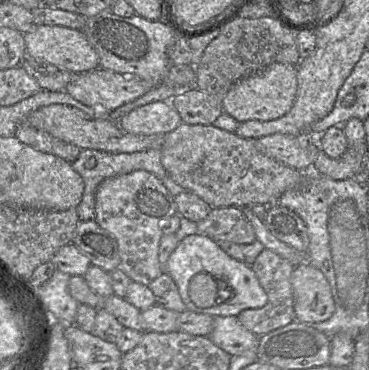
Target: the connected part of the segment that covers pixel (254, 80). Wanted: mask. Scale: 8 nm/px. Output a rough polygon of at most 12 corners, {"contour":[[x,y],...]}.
{"contour":[[272,63],[233,84],[223,110],[239,123],[291,110],[296,65]]}

